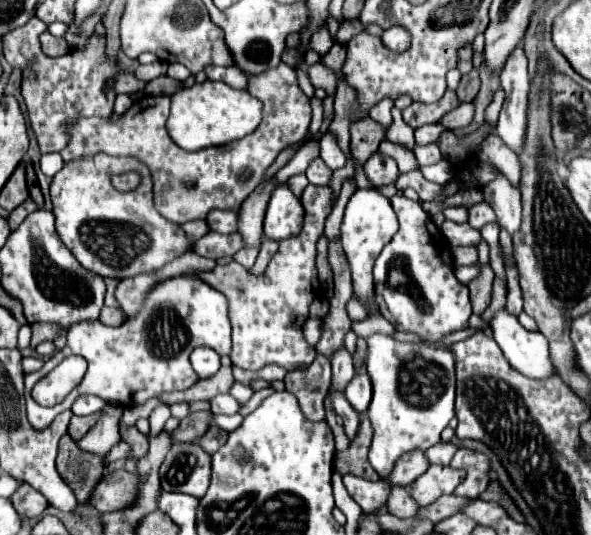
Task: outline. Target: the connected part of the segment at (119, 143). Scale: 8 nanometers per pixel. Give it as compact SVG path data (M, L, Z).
M280 63L276 69L268 69L266 73L258 73L250 77L250 83L246 87L256 99L260 99L264 103L262 109L262 123L258 125L256 131L252 131L250 135L232 141L228 145L222 147L208 147L202 151L184 151L180 149L168 135L166 131L166 119L170 113L170 96L167 95L145 95L142 99L138 99L118 121L112 119L100 119L100 117L82 117L72 121L68 133L70 133L70 141L68 145L60 151L64 161L72 161L72 159L80 159L80 157L88 157L94 155L98 151L104 151L108 155L132 155L138 157L142 163L148 165L150 173L152 173L152 181L154 181L154 205L160 211L162 217L166 217L172 223L186 223L186 221L194 221L194 219L206 219L208 211L212 209L232 209L238 211L242 201L262 183L262 177L266 173L266 169L274 163L276 155L288 147L294 145L298 141L302 141L308 133L308 125L310 125L310 101L308 97L302 93L302 89L296 83L296 71L294 67Z

